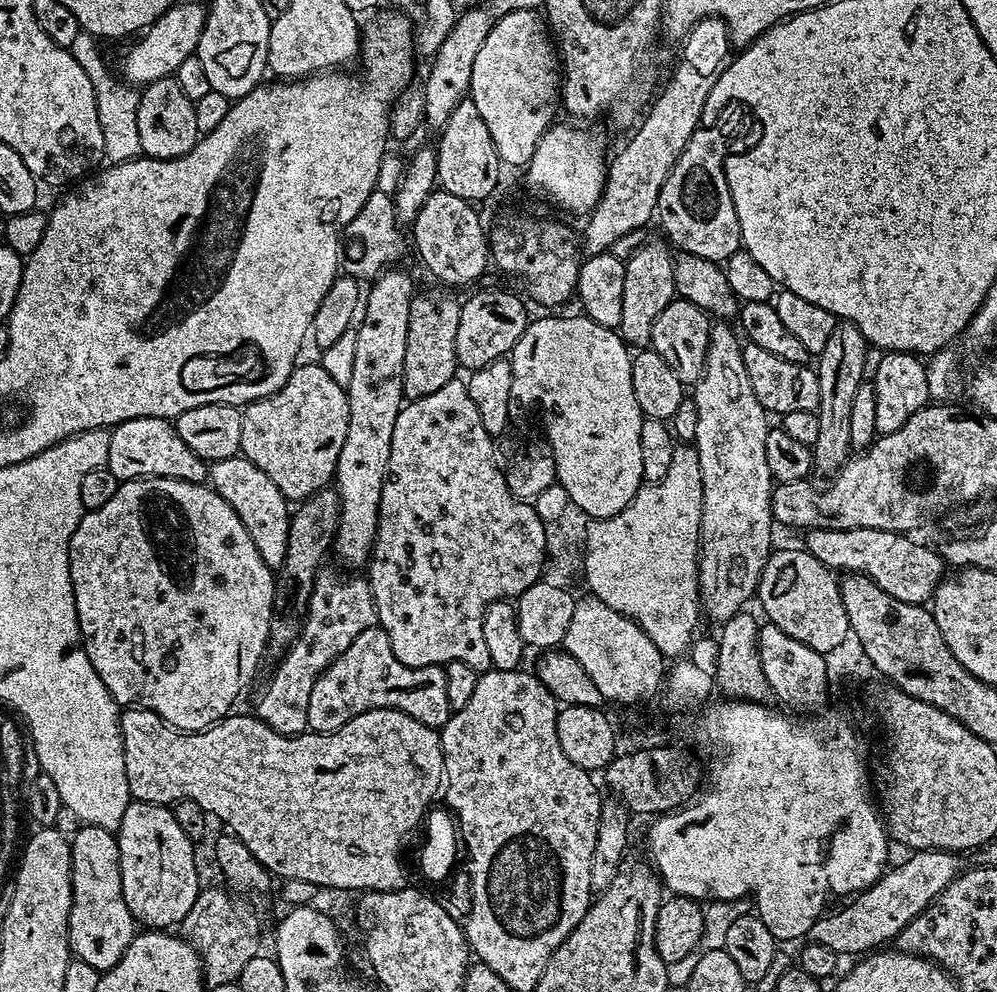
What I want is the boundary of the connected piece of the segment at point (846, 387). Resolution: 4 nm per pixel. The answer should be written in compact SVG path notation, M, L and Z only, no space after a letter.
M840 322L837 323L834 334L830 334L826 350L818 354L820 364L815 365L818 378L818 434L812 448L812 459L815 471L820 471L825 478L839 473L840 467L850 459L850 453L853 451L850 413L854 407L854 394L858 394L858 386L866 380L863 376L863 367L868 348L868 339L862 334L862 330L858 330L858 326Z

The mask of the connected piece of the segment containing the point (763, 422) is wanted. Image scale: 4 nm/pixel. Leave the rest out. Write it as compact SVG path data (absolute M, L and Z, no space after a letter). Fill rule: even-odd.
M713 323L712 333L710 334L710 346L706 354L706 362L704 363L704 372L700 375L700 379L694 385L694 391L691 393L692 399L697 406L698 424L697 432L694 439L694 447L698 454L700 469L702 470L702 522L700 523L700 606L705 617L708 616L717 622L723 622L736 616L745 607L744 604L748 599L757 595L760 579L762 578L762 570L766 566L768 557L774 551L774 543L772 544L772 528L774 529L774 517L772 514L772 489L774 481L772 479L772 471L766 462L766 438L770 427L769 413L764 411L762 402L758 402L758 398L754 394L754 386L750 386L750 374L746 374L746 362L742 362L742 340L739 335L735 336L730 329L727 328L727 323Z

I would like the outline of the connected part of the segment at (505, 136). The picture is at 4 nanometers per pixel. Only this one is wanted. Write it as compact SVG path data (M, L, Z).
M518 10L497 20L490 34L486 34L486 42L482 42L482 50L478 50L478 58L474 58L470 98L478 106L478 114L482 114L486 130L490 130L490 138L494 138L501 165L508 167L509 164L512 168L523 169L534 158L538 142L557 119L556 108L558 112L562 100L562 65L558 52L545 21L536 16L539 15L533 10Z

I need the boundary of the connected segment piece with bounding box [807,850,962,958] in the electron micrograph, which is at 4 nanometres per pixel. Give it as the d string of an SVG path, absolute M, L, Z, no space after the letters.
M916 850L911 853L909 860L901 862L897 868L889 867L879 880L873 882L871 888L865 888L855 898L849 899L845 908L840 908L837 912L833 910L825 911L824 915L818 917L814 922L814 926L810 926L807 939L814 944L822 946L830 946L830 950L834 950L836 955L841 958L847 956L856 956L852 958L860 958L865 954L871 953L873 950L879 949L887 942L895 941L898 933L910 922L914 922L914 918L918 918L918 914L922 914L922 910L926 910L926 906L930 906L934 902L934 898L938 898L938 894L942 894L942 890L946 890L946 886L951 880L955 880L961 871L961 857L955 852L942 852L939 850Z

